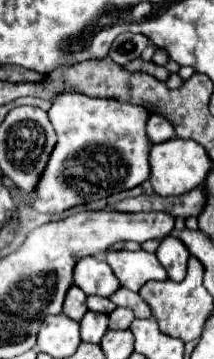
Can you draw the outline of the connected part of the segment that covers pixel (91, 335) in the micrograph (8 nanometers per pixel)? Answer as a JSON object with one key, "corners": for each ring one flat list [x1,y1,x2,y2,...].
{"corners":[[87,312,81,320,81,340,83,342,101,342,107,328,109,328,107,314]]}

